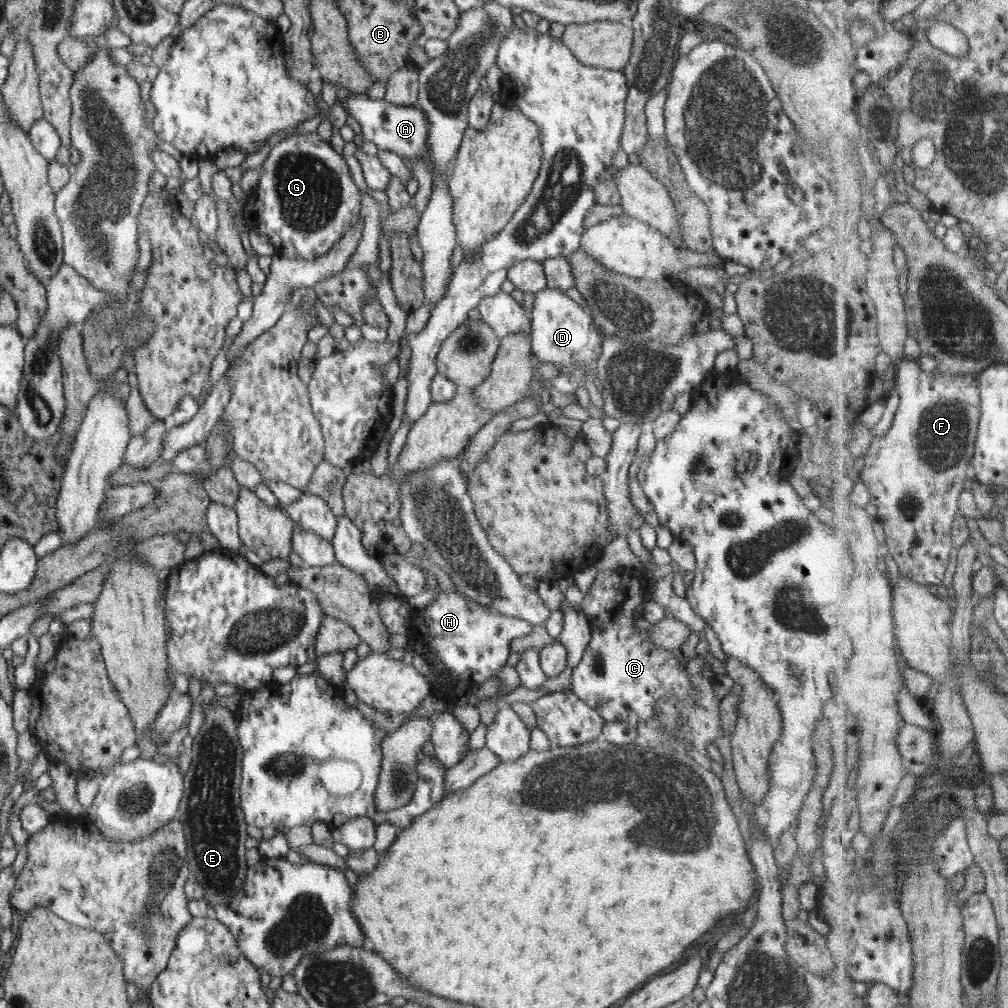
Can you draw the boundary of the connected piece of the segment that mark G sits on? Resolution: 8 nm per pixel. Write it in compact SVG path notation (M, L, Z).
M316 131L286 137L261 165L258 184L245 203L254 220L249 228L265 234L278 256L314 260L325 255L357 223L362 192L348 171L346 159Z

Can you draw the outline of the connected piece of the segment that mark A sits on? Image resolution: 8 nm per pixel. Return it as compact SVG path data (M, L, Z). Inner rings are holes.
M356 94L343 102L343 108L345 118L352 115L360 124L365 142L374 143L379 151L398 153L412 161L421 160L429 171L433 170L424 142L428 138L429 122L420 105L398 106L385 99L373 100L365 94Z

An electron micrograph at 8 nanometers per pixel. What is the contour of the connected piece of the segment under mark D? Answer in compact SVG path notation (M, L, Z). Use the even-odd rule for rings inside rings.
M546 288L535 293L531 308L531 336L529 338L532 355L542 364L556 366L560 374L576 376L580 384L587 381L587 375L594 371L597 376L596 361L602 354L602 344L598 328L593 318L583 306L557 288Z

